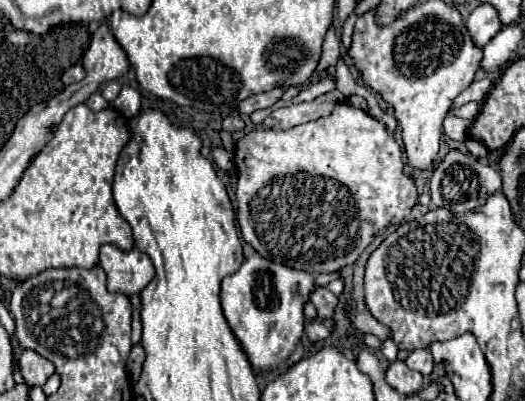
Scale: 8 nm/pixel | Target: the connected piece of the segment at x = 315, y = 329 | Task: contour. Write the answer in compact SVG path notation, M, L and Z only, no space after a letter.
M311 321L305 325L305 331L307 331L307 337L311 343L317 343L317 341L323 341L329 337L329 329L321 323L321 321Z

